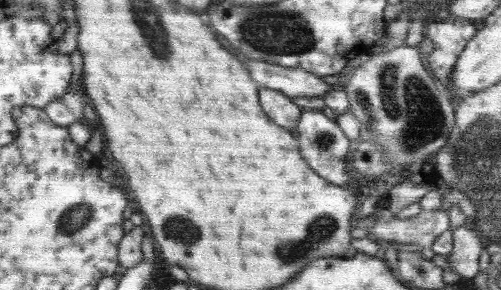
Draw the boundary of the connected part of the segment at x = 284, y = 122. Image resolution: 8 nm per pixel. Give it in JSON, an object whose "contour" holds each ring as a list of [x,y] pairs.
{"contour":[[[260,89],[260,102],[274,124],[281,125],[287,131],[297,126],[304,111],[293,102],[292,98],[272,89]]]}

